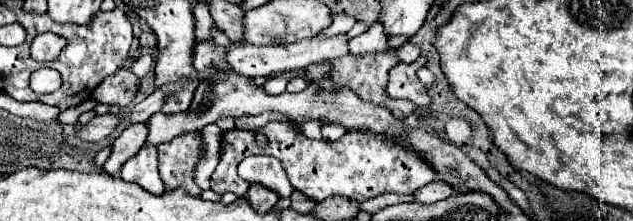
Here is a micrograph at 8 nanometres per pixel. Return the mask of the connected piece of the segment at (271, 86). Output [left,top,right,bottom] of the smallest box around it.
[263,70,299,94]

